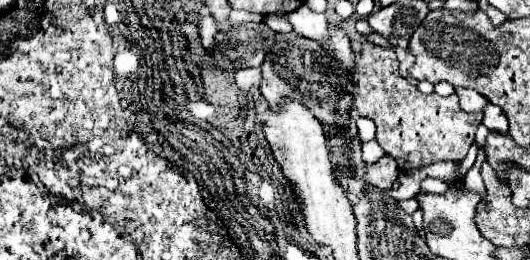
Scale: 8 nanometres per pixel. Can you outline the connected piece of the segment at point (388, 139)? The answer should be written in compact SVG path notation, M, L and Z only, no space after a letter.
M367 41L357 57L355 75L355 107L359 115L375 121L375 139L385 153L397 161L399 169L409 171L437 161L459 161L467 155L483 113L461 111L455 95L441 97L437 93L421 93L413 83L399 75L399 61L393 49L383 49Z

